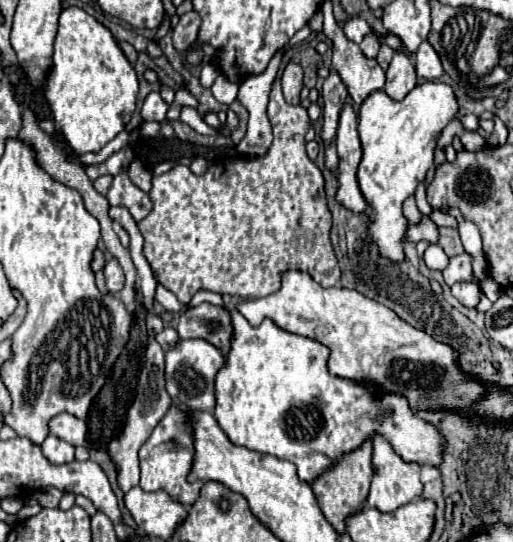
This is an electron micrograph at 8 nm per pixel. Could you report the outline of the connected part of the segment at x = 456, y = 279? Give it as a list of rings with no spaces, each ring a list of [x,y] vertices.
[[[461,253],[451,257],[447,269],[443,271],[443,279],[447,285],[461,283],[461,281],[473,281],[473,259],[469,253]]]

